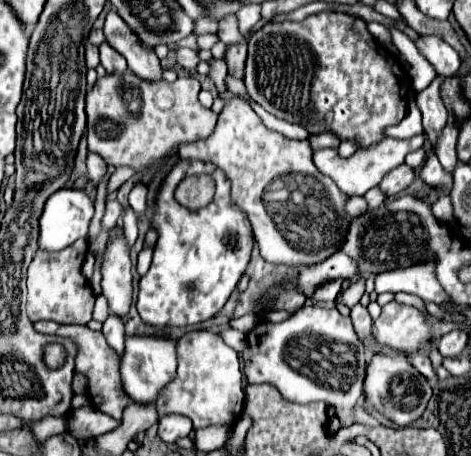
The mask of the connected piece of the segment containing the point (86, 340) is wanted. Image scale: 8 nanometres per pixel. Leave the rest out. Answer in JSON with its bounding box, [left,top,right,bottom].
[34,321,132,419]

